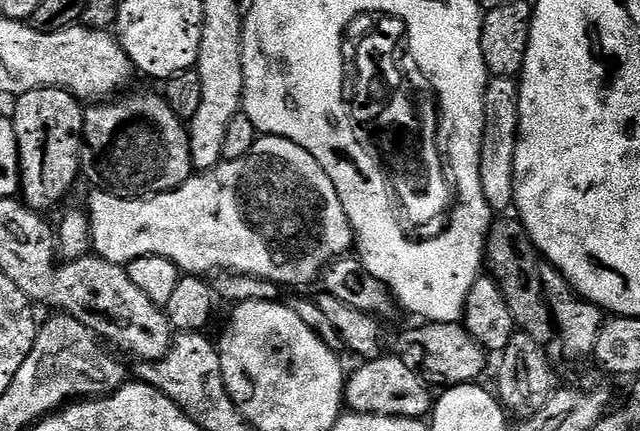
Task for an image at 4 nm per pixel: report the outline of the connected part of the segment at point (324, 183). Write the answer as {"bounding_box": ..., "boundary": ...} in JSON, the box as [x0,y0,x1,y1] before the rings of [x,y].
{"bounding_box":[86,135,354,287],"boundary":[[[265,135],[257,138],[255,145],[250,149],[250,153],[246,153],[246,157],[222,161],[212,171],[193,174],[192,178],[186,180],[178,189],[167,191],[161,195],[123,199],[117,195],[111,195],[110,192],[103,189],[96,189],[91,193],[93,195],[89,197],[88,205],[86,205],[91,227],[91,250],[100,258],[111,263],[127,265],[130,261],[134,261],[134,257],[153,255],[154,257],[166,257],[170,261],[174,261],[174,265],[178,265],[181,272],[189,275],[204,277],[209,274],[207,271],[253,275],[256,279],[265,279],[277,285],[289,283],[290,286],[296,287],[299,283],[312,283],[315,279],[317,282],[323,276],[324,268],[329,263],[347,256],[354,247],[352,226],[342,209],[342,201],[338,201],[338,189],[334,189],[334,181],[330,181],[330,177],[326,177],[322,165],[318,165],[318,161],[314,161],[314,157],[310,157],[310,153],[306,153],[306,149],[302,149],[302,145],[294,145],[294,141],[283,139],[277,135]]]}

